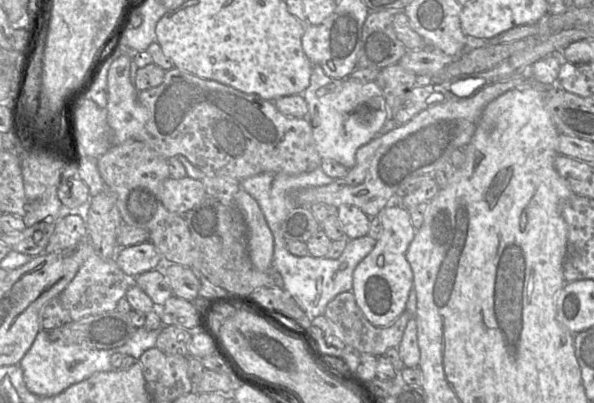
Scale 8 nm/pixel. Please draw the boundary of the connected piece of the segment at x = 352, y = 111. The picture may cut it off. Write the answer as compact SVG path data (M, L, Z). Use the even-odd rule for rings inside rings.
M313 65L310 85L303 97L308 104L308 120L321 158L353 168L357 150L379 135L386 122L387 104L381 88L376 82L360 82L350 76L343 79L331 78L321 66Z

